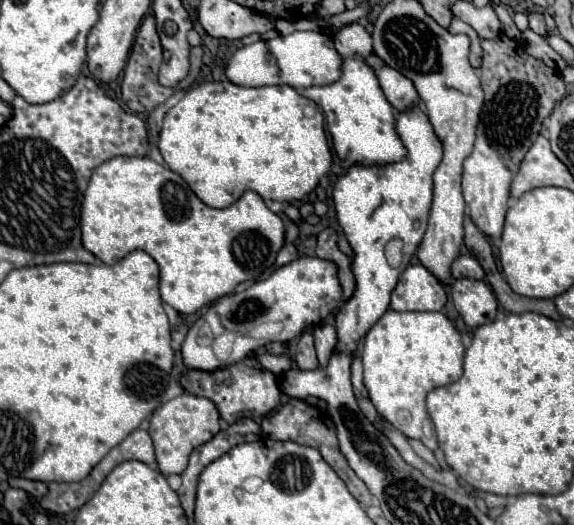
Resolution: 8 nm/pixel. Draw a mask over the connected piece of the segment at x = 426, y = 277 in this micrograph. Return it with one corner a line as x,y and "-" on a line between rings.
409,265
401,277
405,283
399,283
391,293
389,307
393,311
441,311
445,307
443,285
423,265

